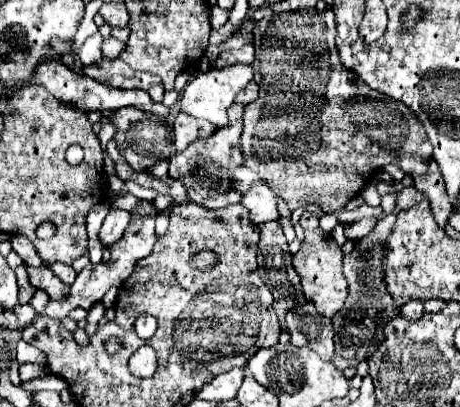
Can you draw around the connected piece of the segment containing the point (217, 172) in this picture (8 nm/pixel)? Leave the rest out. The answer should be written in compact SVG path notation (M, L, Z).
M235 103L233 107L229 107L227 114L229 117L229 123L227 127L223 127L215 131L215 135L206 139L198 139L193 142L193 145L187 147L187 151L179 151L175 153L171 159L169 159L169 175L173 179L183 179L183 165L185 163L193 163L195 167L191 169L191 175L193 177L199 177L199 179L225 179L229 181L231 173L243 165L243 157L241 157L241 149L239 149L239 135L243 131L243 109L245 105L243 103Z

